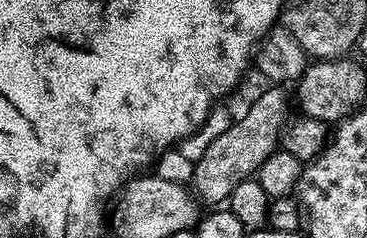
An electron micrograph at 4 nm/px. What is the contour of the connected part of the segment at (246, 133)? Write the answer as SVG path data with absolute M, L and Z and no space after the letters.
M268 87L245 111L244 117L237 116L232 126L206 148L202 159L196 161L190 185L203 204L205 201L208 207L216 207L227 202L234 189L251 178L262 167L263 161L278 149L282 141L282 130L290 121L284 92L280 87Z

